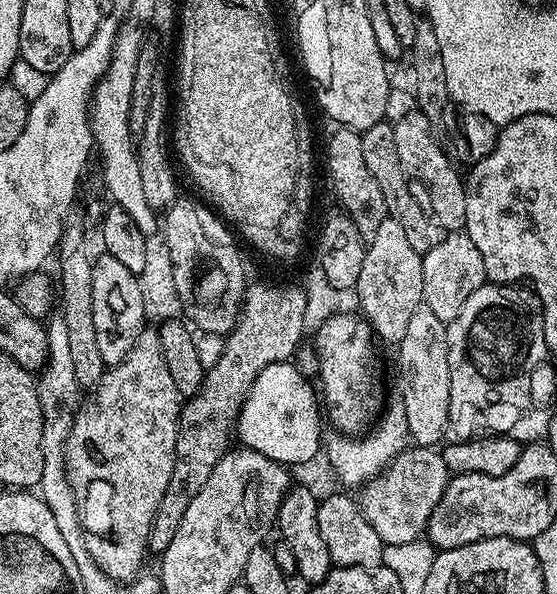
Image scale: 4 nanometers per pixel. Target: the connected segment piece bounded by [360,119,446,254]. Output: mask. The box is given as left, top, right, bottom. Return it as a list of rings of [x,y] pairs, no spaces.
[[[387,119],[379,120],[377,124],[361,132],[360,137],[362,138],[362,154],[366,154],[366,166],[370,166],[370,174],[374,174],[374,182],[378,182],[382,190],[382,198],[386,198],[388,216],[394,222],[398,222],[402,230],[406,230],[406,238],[410,246],[414,246],[414,250],[418,250],[421,254],[434,250],[434,246],[442,242],[446,233],[444,227],[432,219],[425,205],[421,201],[420,205],[416,201],[415,194],[408,189],[410,180],[398,158],[398,145],[394,143],[393,125]]]

